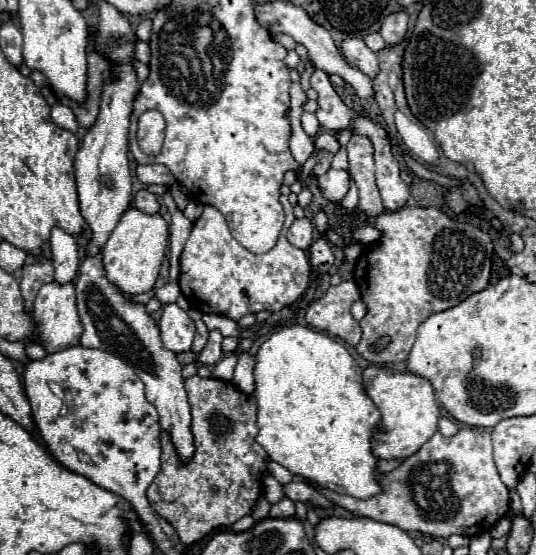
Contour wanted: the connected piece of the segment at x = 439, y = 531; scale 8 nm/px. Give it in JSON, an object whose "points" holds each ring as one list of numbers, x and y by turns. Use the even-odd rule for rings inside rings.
{"points":[[463,427,459,429,453,437,445,437,441,435,439,431,433,433,433,437,411,457,407,457,395,471,391,473,385,473,381,477,381,485,383,485,383,491,367,501,361,501,361,499,355,499,355,497,349,497,349,495,339,495,335,491,329,491,329,489,321,489,317,485,313,485,315,489,319,489,325,497,329,497,335,505,339,507,345,507,347,511,359,515,359,517,369,517,369,519,375,519,375,521,381,521,381,523,391,523,403,531,419,531,419,533,425,533,425,535,431,535,431,537,437,537,437,539,449,539,451,535,465,535,465,537,473,537,473,535,481,535,481,533,487,533,507,511,509,511,509,489,503,485,503,481,499,479,499,473,497,473,497,467,493,463,493,445,491,445,491,435,487,433,487,429,477,429,477,427]]}

